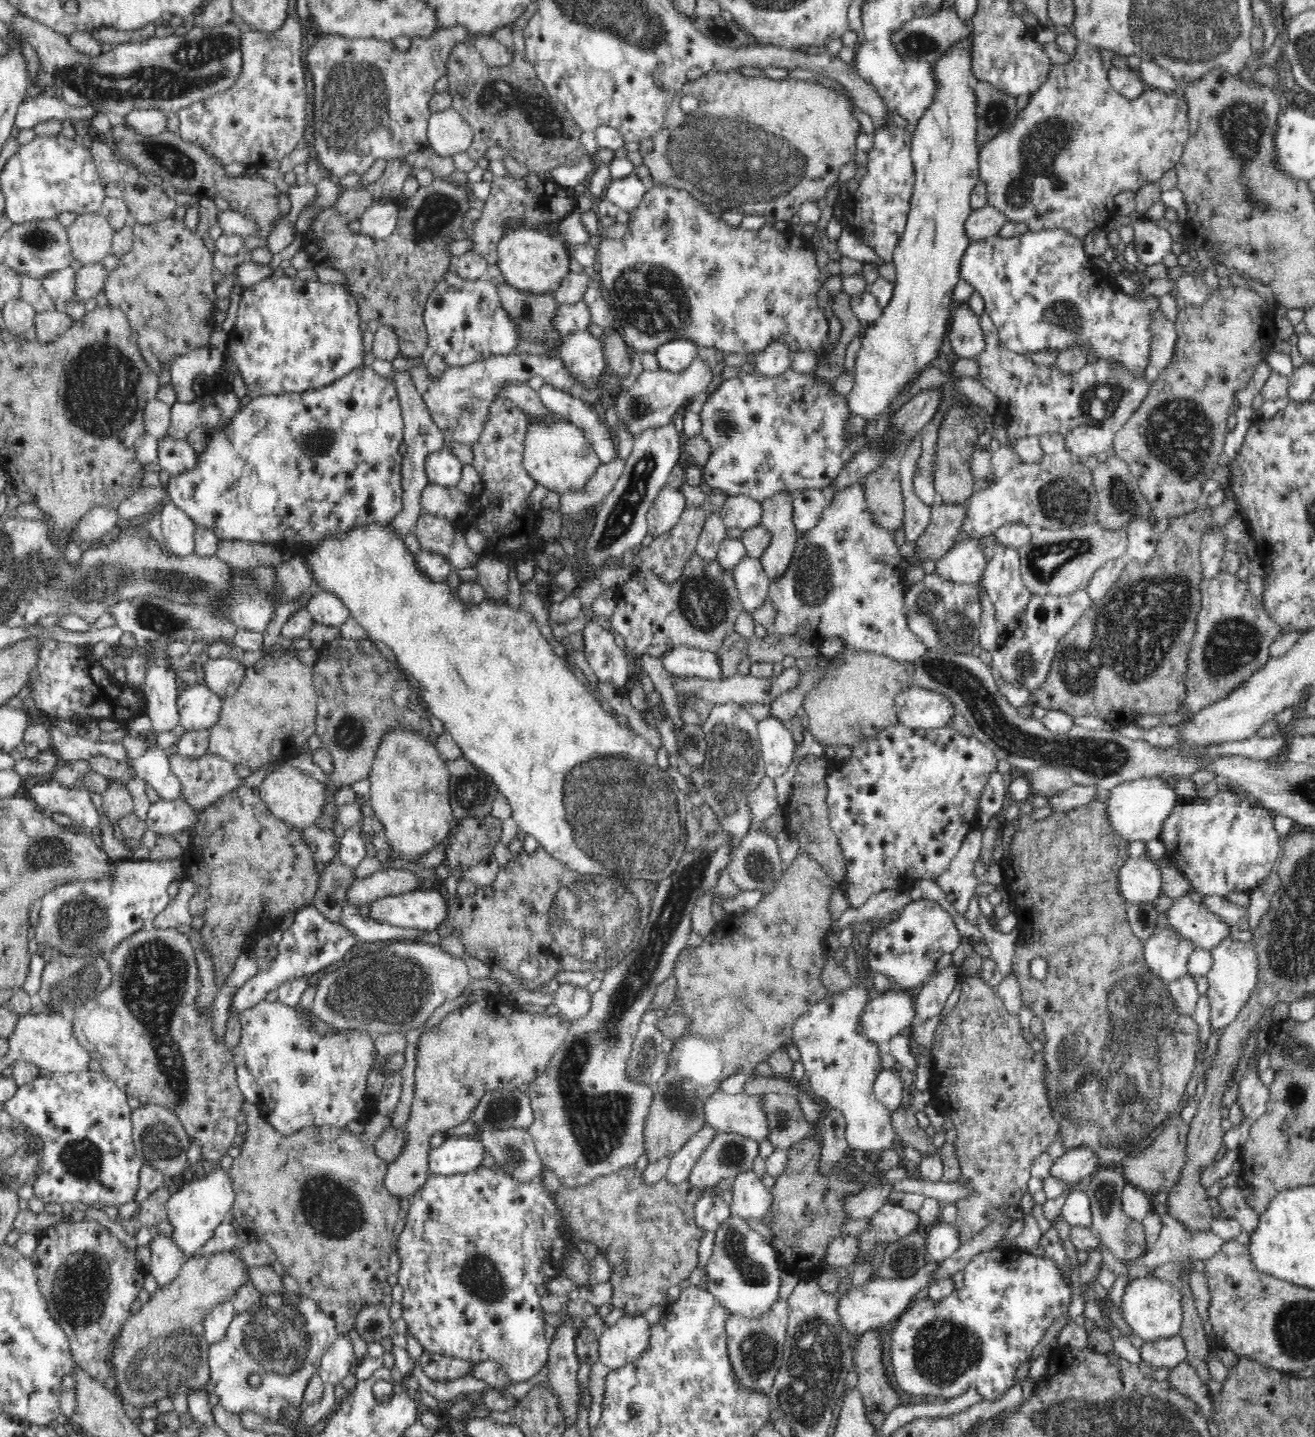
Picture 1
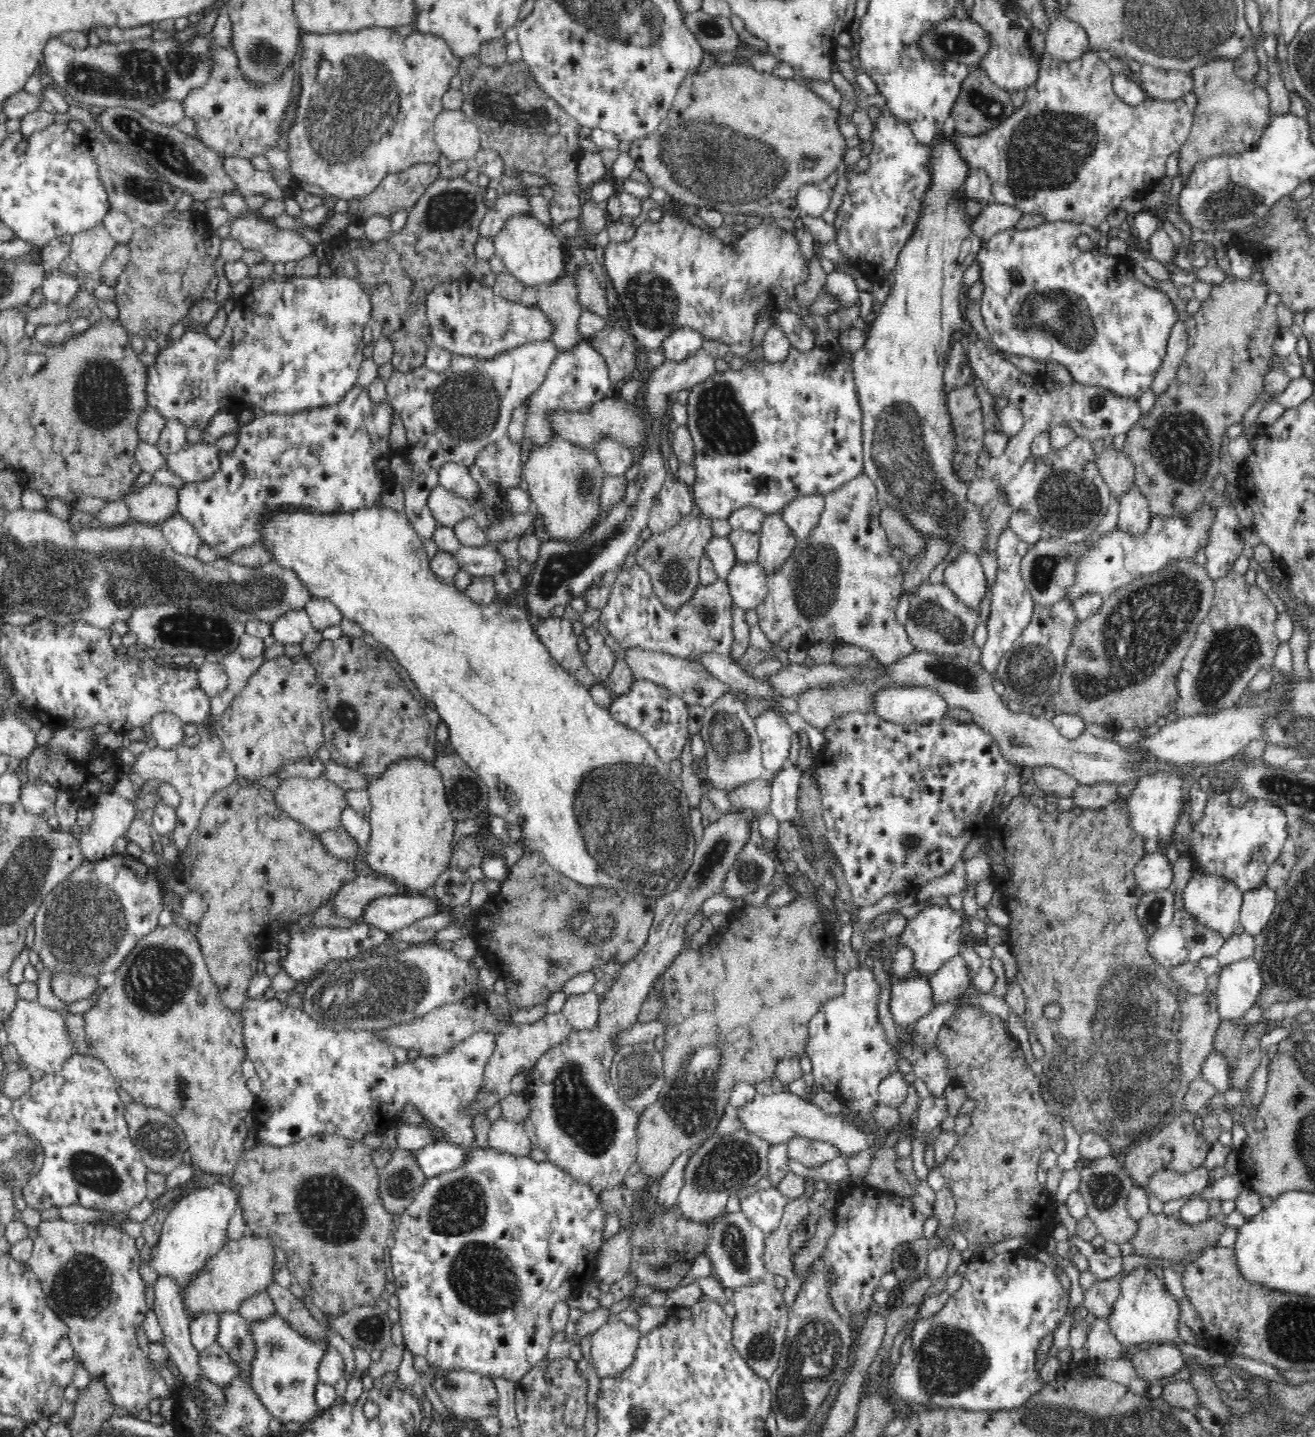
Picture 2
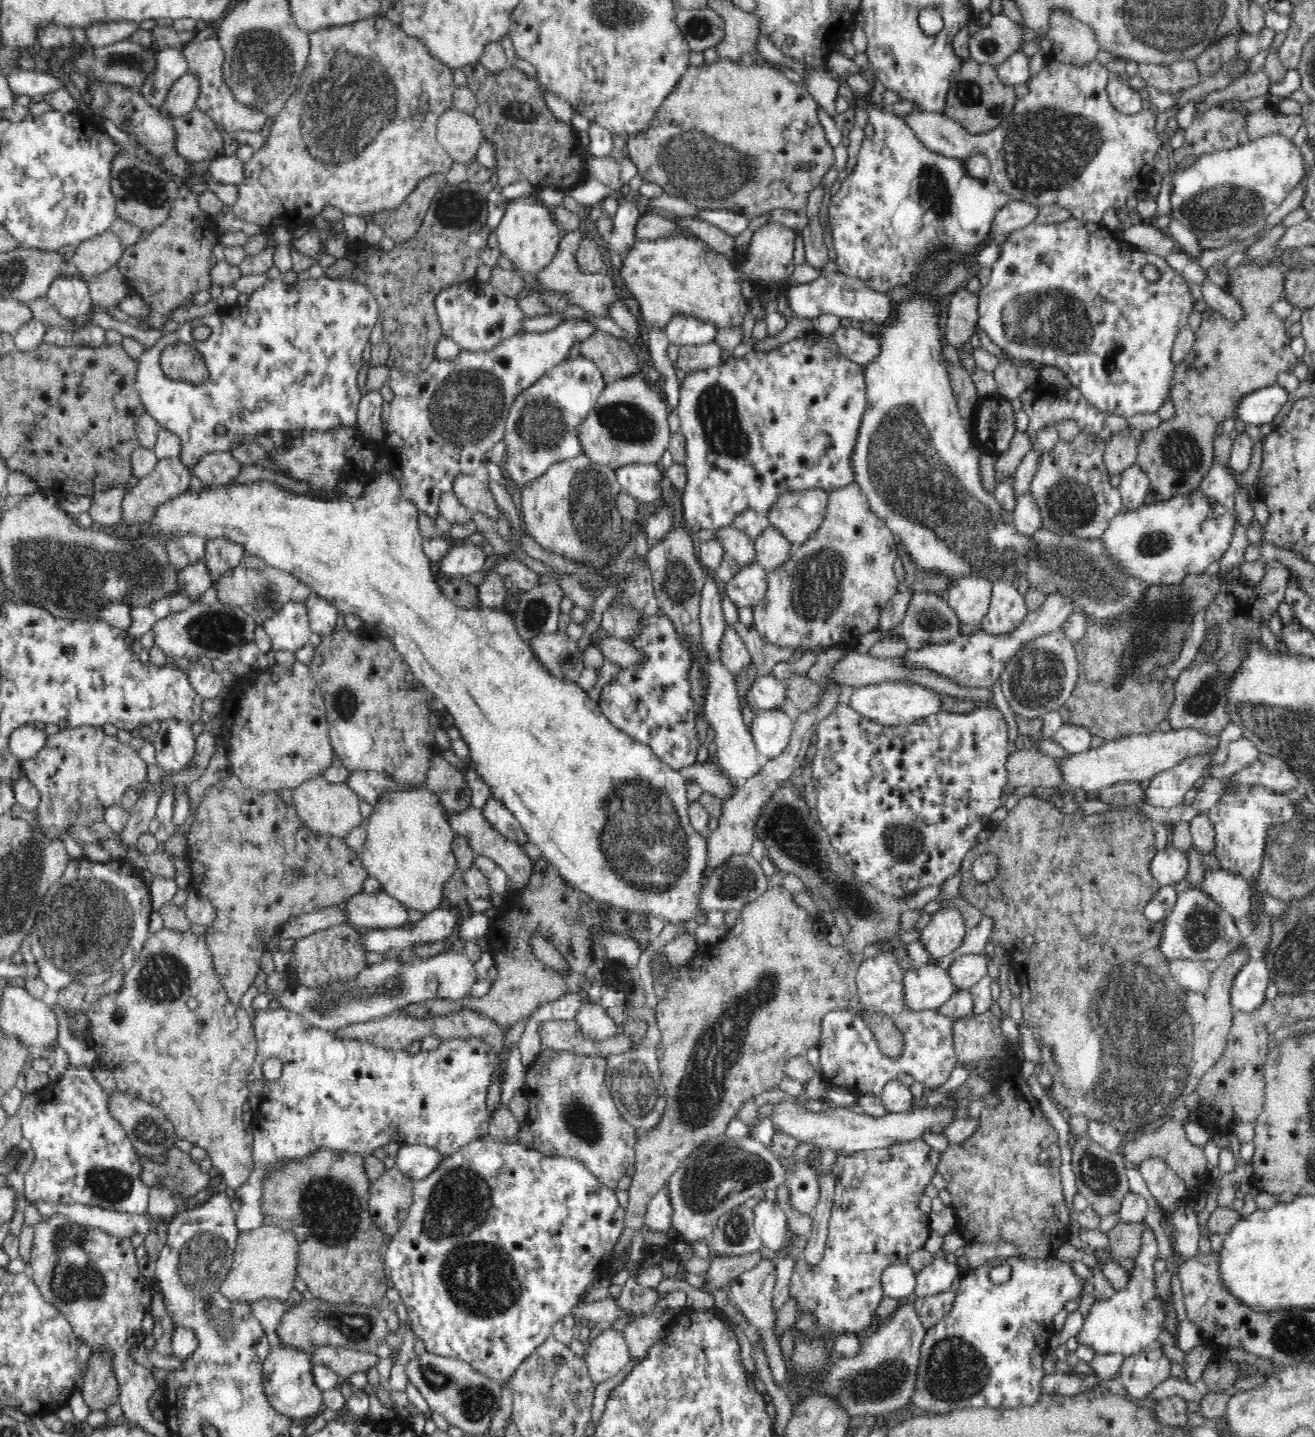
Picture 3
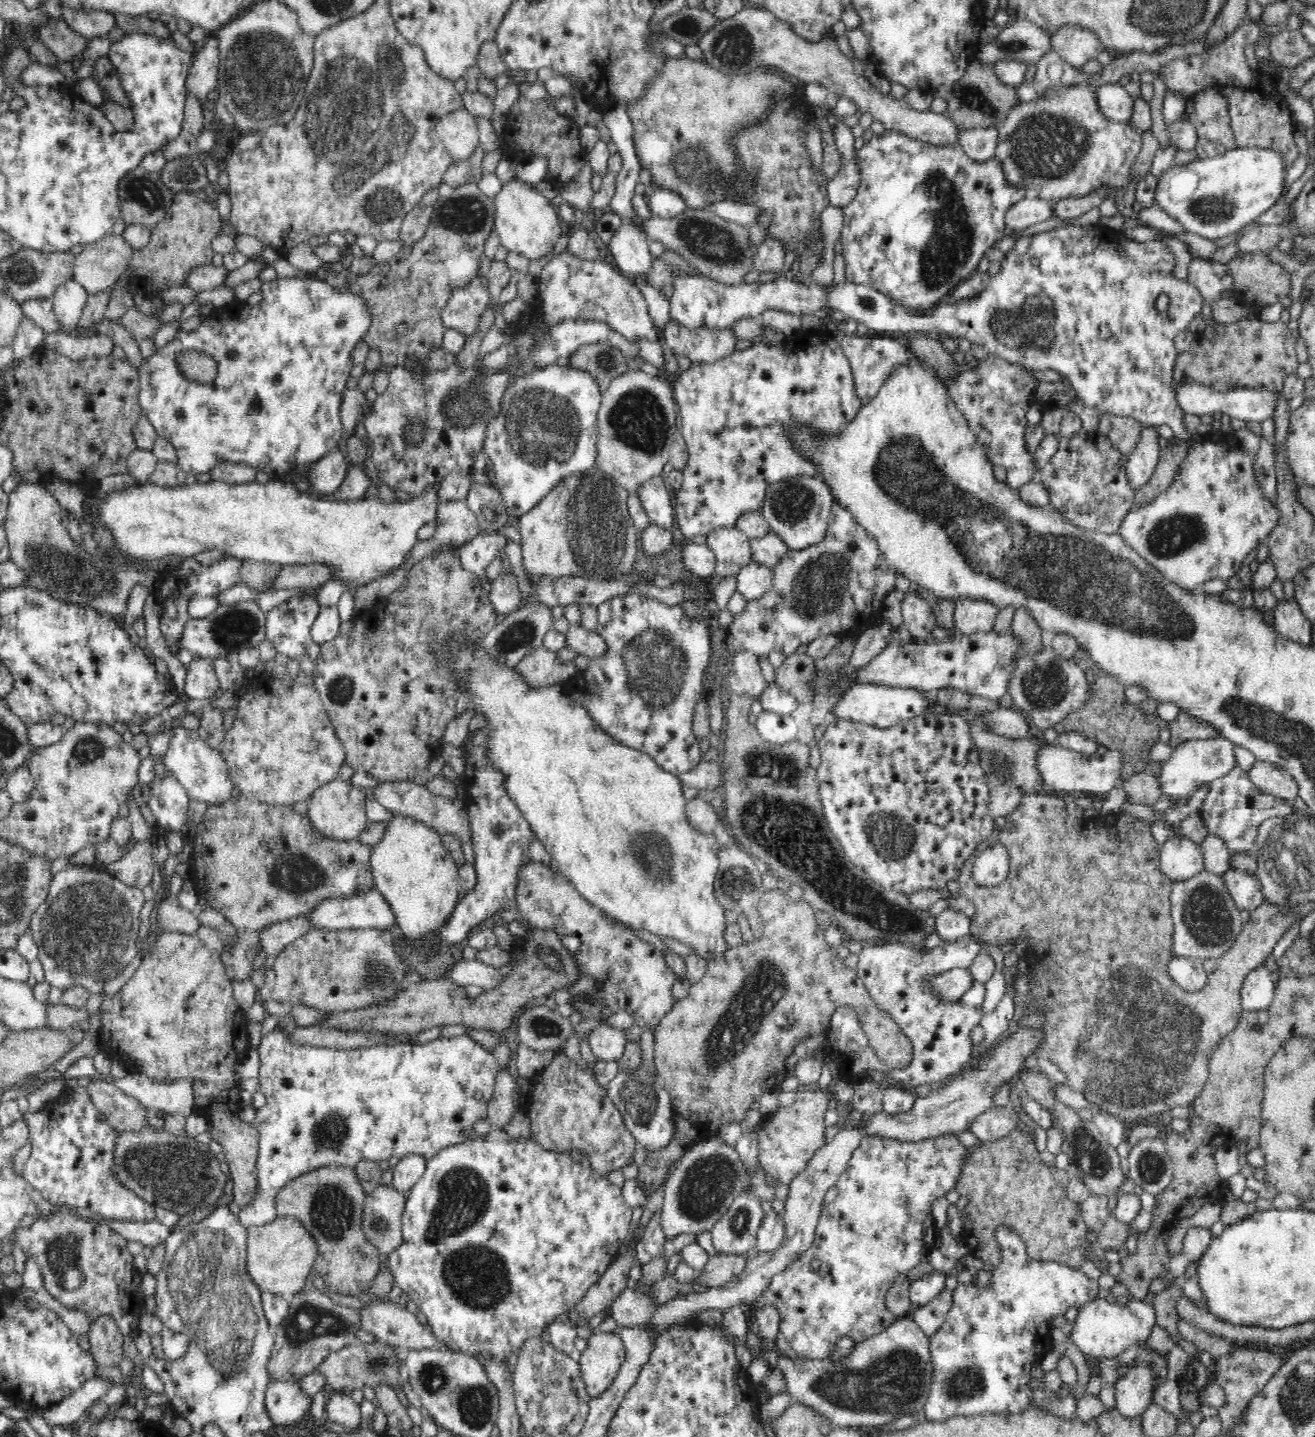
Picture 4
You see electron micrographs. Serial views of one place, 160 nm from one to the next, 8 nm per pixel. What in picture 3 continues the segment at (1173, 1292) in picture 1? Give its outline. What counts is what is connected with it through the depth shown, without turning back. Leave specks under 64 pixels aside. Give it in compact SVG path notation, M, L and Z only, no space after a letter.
M1146 1234L1140 1255L1134 1258L1132 1270L1123 1288L1116 1291L1108 1300L1096 1301L1084 1319L1083 1328L1076 1339L1079 1344L1090 1347L1098 1353L1118 1352L1125 1357L1140 1353L1157 1344L1164 1335L1165 1306L1157 1287L1154 1262L1158 1258L1156 1237Z

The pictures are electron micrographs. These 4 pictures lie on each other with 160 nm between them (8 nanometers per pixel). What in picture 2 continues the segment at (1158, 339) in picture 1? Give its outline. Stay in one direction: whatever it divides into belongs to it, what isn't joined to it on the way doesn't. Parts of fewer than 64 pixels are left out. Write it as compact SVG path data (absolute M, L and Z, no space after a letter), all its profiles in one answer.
M1178 321L1170 327L1164 360L1158 367L1158 372L1154 374L1151 389L1155 397L1166 391L1170 386L1187 349L1188 332L1186 332L1186 324Z

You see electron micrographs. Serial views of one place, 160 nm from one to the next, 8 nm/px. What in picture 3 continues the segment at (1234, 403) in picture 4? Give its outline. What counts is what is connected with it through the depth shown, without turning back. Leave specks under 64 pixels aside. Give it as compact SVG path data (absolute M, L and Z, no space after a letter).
M1279 382L1245 396L1238 404L1238 418L1246 423L1262 425L1275 422L1274 418L1282 406L1293 397Z

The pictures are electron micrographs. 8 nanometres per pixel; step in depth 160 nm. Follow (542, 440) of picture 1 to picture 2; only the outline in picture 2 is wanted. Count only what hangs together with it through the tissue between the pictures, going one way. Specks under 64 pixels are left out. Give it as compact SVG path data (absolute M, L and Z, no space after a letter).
M552 435L545 443L532 444L529 448L528 458L524 462L523 471L522 478L527 484L525 489L530 494L533 503L536 504L538 520L542 523L543 530L551 538L574 542L578 536L592 527L594 521L596 522L596 518L600 514L598 497L604 472L593 449L582 447L571 440L564 440L558 435Z

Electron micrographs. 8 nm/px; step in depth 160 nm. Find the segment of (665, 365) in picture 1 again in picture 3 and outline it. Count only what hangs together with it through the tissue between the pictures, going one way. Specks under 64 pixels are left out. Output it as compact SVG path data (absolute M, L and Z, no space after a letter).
M678 317L666 325L666 338L672 346L696 347L704 346L713 340L717 333L713 324L704 323L694 318Z

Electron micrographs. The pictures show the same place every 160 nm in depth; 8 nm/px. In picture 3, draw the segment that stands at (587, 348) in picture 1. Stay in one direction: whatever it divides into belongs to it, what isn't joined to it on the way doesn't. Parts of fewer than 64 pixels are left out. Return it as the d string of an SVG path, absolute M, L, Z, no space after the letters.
M580 354L577 357L566 357L560 364L542 376L531 388L518 394L506 420L506 459L503 460L502 469L506 471L506 479L522 490L528 479L541 475L552 463L582 454L575 428L583 418L595 408L600 393L604 391L606 383L598 365L592 359Z

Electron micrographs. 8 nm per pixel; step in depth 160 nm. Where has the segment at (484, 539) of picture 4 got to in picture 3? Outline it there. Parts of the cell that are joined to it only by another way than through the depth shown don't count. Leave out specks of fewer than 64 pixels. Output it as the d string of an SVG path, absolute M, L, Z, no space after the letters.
M476 545L454 546L446 551L446 554L434 564L438 577L442 579L452 578L452 576L461 576L473 572L478 572L483 567L486 556L482 547Z

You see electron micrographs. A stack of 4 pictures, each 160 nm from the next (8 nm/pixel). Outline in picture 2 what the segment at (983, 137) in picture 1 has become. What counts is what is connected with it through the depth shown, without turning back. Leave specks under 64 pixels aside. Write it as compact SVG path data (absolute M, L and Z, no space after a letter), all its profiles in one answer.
M971 67L966 80L962 82L960 94L954 102L951 116L955 120L958 133L970 137L982 136L993 128L998 128L1004 120L1014 114L1014 105L1010 100L1010 91L1006 91L993 83L990 77L979 68Z

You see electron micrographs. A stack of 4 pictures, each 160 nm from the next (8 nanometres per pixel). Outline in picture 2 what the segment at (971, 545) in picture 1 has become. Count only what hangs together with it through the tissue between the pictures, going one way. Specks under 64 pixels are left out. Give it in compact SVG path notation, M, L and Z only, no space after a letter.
M961 552L944 568L943 582L961 597L962 601L978 610L979 598L985 591L985 576L979 558L972 552Z

